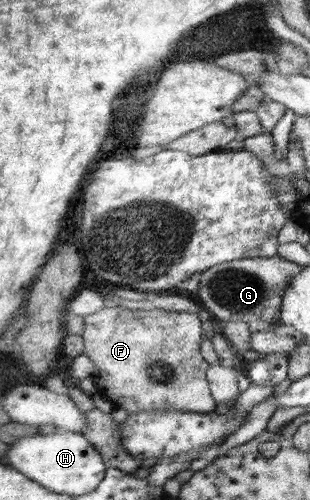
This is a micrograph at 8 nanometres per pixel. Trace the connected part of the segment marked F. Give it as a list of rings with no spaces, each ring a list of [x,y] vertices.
[[[124,303],[108,304],[105,309],[84,316],[83,354],[95,363],[94,382],[114,407],[136,411],[193,411],[201,414],[216,409],[209,393],[206,371],[210,364],[202,356],[203,338],[198,313],[131,310]]]

